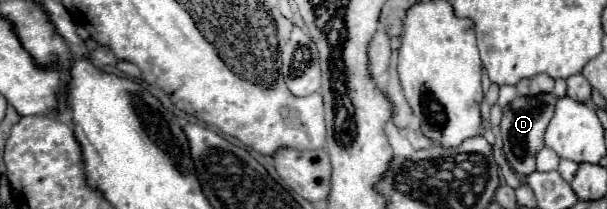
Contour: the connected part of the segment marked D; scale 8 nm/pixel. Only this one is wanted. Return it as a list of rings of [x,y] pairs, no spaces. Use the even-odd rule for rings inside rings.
[[[538,94],[538,96],[516,96],[508,108],[502,112],[500,120],[500,136],[502,136],[502,150],[506,160],[510,162],[512,170],[520,176],[528,176],[536,170],[534,160],[536,154],[544,148],[544,132],[552,120],[552,112],[556,108],[556,94]]]

